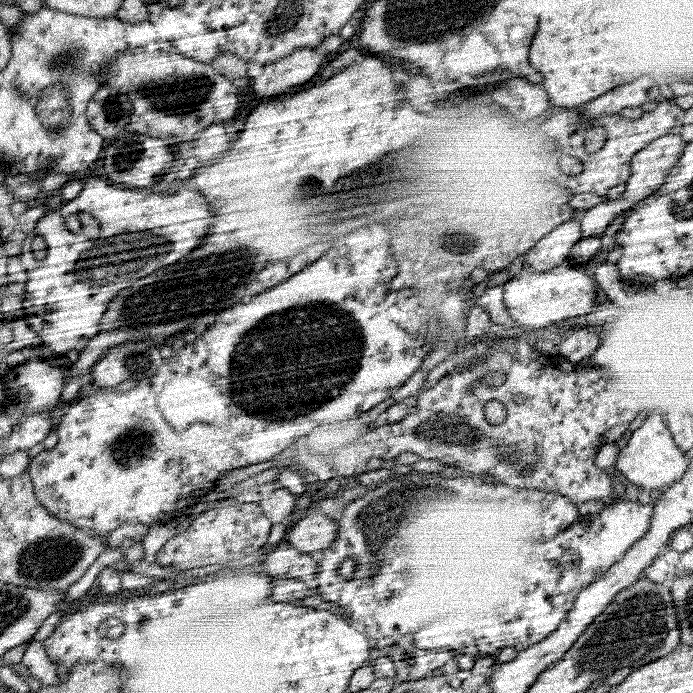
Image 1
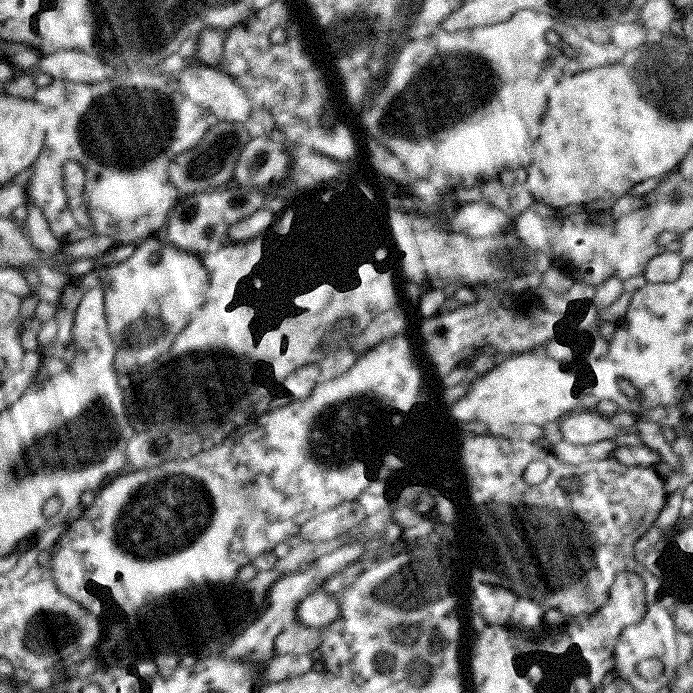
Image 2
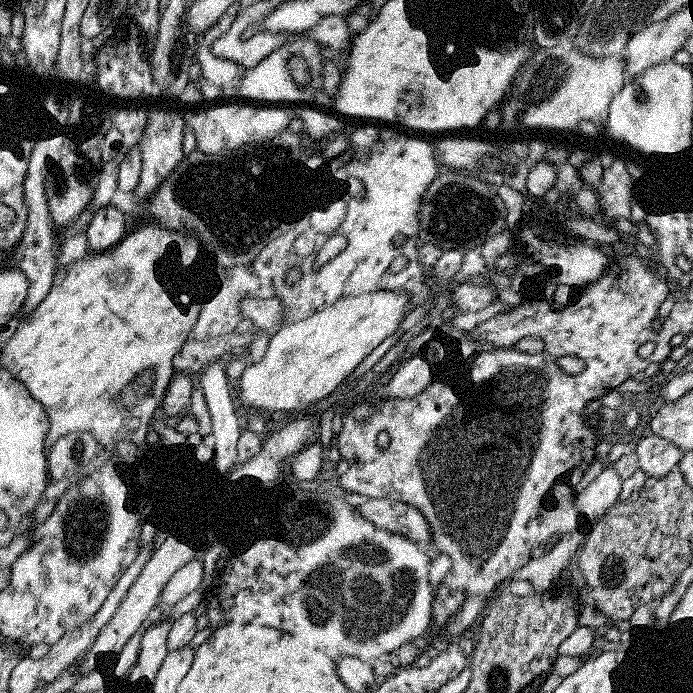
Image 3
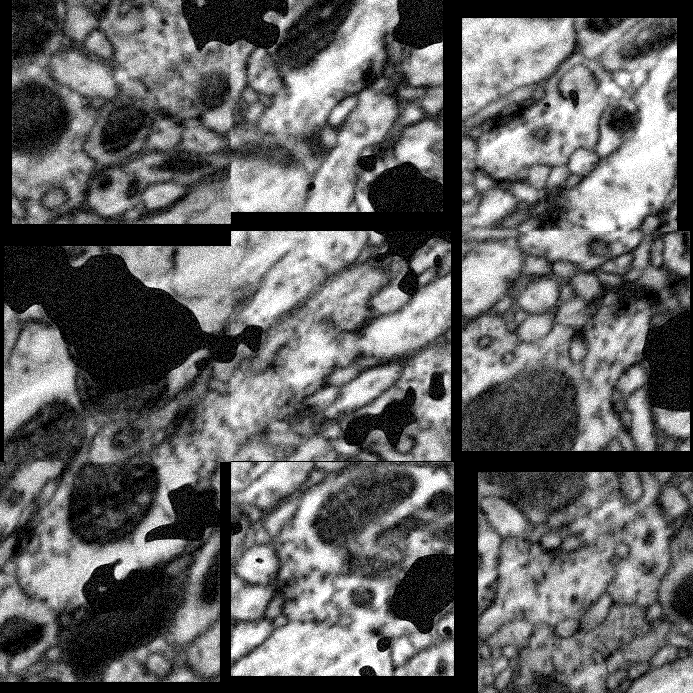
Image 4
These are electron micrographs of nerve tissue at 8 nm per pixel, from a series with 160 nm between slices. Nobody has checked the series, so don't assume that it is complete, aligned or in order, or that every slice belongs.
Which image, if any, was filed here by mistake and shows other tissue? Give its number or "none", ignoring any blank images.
none

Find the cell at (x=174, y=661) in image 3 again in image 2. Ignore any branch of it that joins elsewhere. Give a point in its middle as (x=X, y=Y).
(x=285, y=667)

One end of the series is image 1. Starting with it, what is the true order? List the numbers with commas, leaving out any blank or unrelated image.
1, 2, 4, 3

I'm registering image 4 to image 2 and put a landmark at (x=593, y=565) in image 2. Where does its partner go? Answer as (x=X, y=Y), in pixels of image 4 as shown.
(x=574, y=429)

